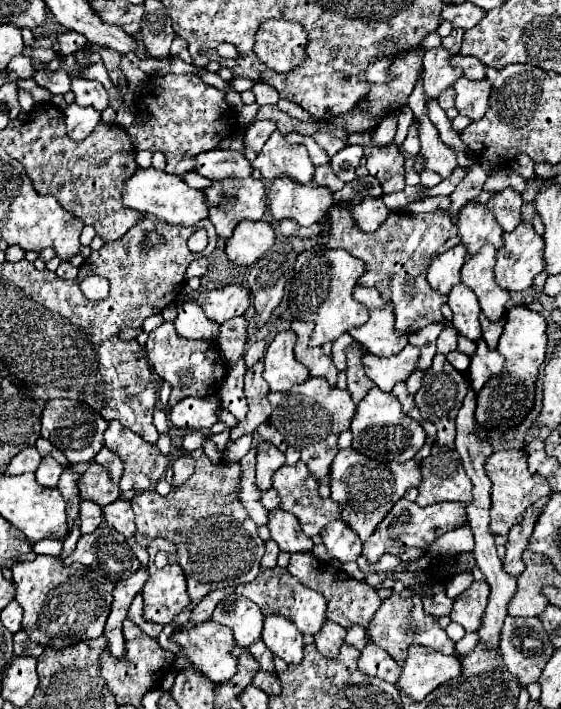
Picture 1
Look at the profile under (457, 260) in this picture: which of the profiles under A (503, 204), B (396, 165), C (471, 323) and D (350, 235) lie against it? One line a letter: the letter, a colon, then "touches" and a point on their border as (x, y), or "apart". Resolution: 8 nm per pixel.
A: apart
B: apart
C: touches (453, 286)
D: touches (428, 269)

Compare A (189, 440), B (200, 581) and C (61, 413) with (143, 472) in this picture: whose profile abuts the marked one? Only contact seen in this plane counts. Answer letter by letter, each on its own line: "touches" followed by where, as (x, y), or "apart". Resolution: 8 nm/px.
A: apart
B: touches (145, 490)
C: touches (103, 434)

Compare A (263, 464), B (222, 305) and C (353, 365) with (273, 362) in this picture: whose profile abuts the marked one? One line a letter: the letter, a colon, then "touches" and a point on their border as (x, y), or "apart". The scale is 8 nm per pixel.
A: apart
B: apart
C: apart

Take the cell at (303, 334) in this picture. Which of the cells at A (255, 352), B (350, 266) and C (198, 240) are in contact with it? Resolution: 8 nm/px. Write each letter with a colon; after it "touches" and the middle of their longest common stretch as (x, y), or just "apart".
A: apart
B: touches (312, 331)
C: apart

